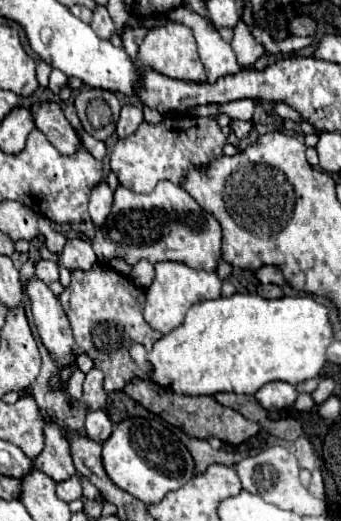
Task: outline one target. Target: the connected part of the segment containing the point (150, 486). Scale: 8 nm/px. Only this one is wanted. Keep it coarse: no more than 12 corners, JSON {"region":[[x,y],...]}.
{"region":[[161,416],[125,418],[103,442],[109,478],[157,504],[195,476]]}

